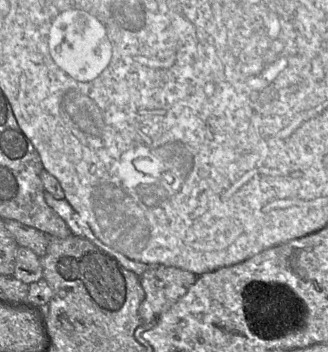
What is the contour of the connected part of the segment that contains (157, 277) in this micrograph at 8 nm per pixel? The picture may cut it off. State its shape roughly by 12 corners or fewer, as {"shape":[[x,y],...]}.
{"shape":[[149,265],[140,279],[146,327],[185,295],[197,275]]}

